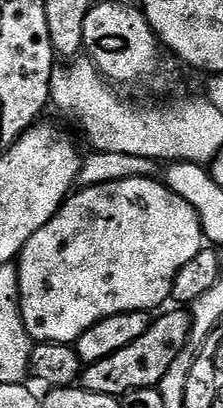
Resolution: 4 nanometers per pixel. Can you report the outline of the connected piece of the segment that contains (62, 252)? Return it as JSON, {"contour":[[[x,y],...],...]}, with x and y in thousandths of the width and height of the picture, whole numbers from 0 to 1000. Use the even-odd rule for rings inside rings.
{"contour":[[[686,434],[578,436],[574,441],[502,441],[484,451],[368,456],[345,471],[318,473],[314,483],[278,498],[278,507],[251,520],[251,529],[233,529],[233,539],[215,539],[215,549],[197,549],[197,559],[179,559],[179,569],[139,578],[126,598],[72,635],[81,654],[81,743],[108,784],[108,804],[130,814],[157,841],[291,838],[332,843],[345,841],[359,821],[395,814],[395,804],[413,804],[413,794],[430,794],[484,775],[520,775],[556,765],[610,765],[614,760],[704,762],[749,748],[749,743],[740,745],[744,738],[753,743],[767,738],[780,716],[780,689],[807,667],[807,657],[825,657],[825,647],[843,647],[843,637],[861,637],[861,627],[879,627],[910,610],[915,576],[897,549],[897,529],[879,529],[861,500],[843,500],[843,490],[807,490],[807,480],[789,480],[789,471],[758,466],[740,444],[695,441]]]}

